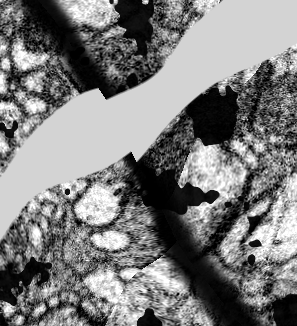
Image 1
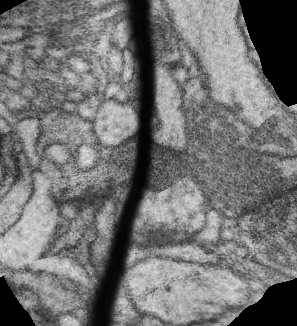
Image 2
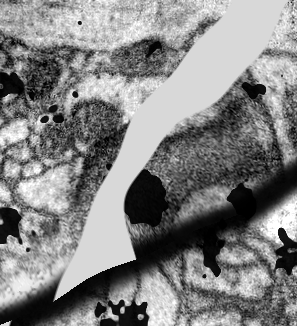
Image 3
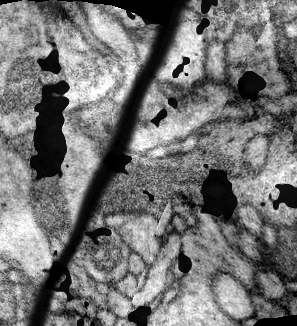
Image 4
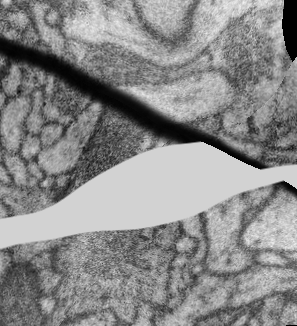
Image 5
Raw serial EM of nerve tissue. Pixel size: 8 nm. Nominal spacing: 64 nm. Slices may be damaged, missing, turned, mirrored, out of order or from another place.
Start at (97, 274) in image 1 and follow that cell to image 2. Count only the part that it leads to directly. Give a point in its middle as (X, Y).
(3, 215)

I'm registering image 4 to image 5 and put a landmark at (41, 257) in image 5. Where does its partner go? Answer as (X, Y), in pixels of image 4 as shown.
(226, 230)

